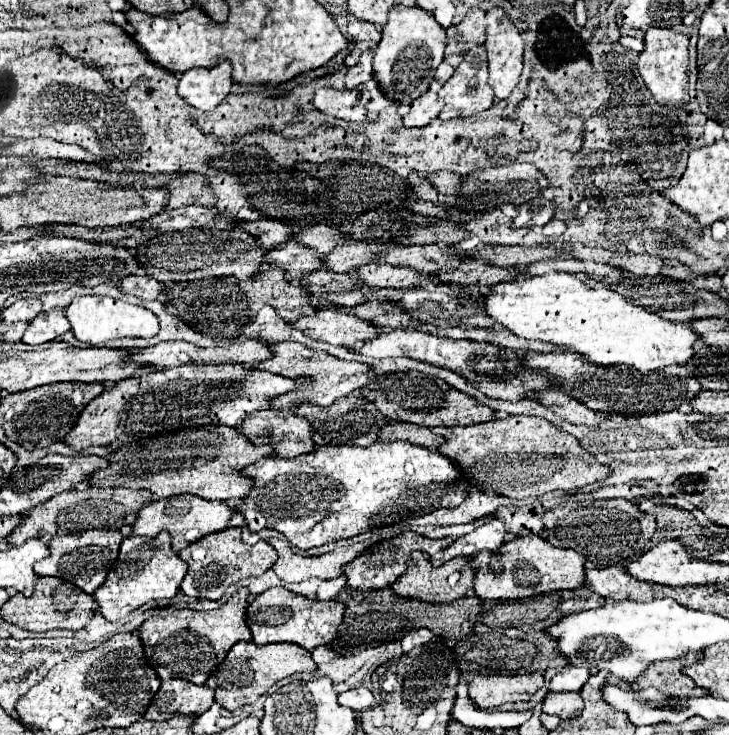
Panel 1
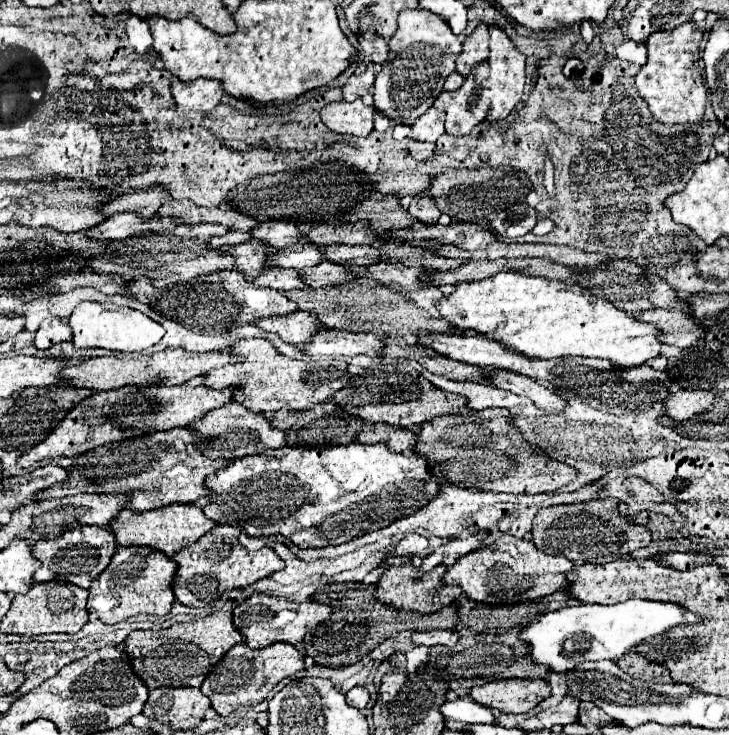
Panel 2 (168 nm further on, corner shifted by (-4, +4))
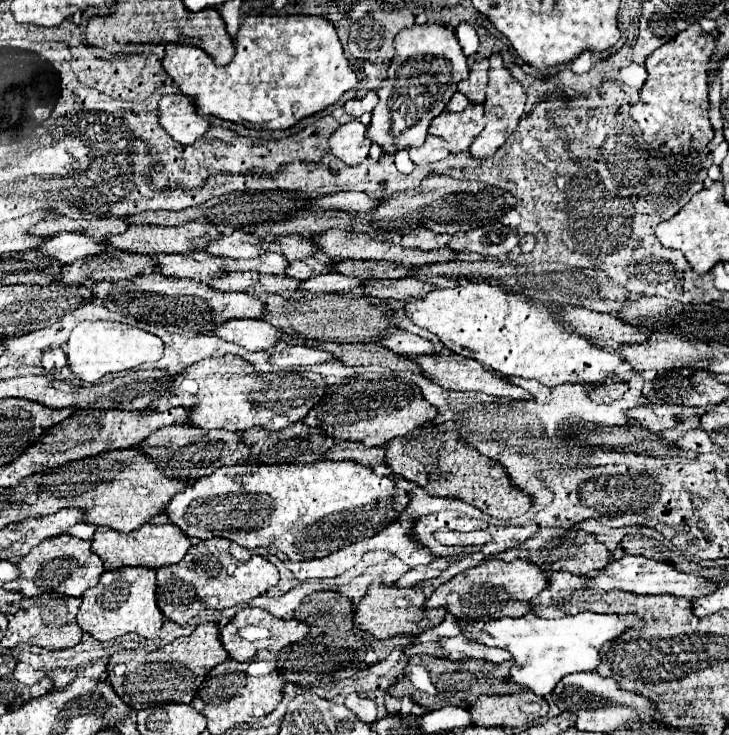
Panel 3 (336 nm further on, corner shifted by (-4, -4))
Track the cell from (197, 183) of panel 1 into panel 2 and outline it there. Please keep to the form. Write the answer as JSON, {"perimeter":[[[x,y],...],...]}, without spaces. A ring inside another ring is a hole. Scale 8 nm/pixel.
{"perimeter":[[[152,187],[146,191],[134,191],[128,195],[120,195],[120,197],[112,199],[110,203],[106,203],[100,211],[104,211],[106,215],[118,213],[118,211],[130,211],[130,213],[136,213],[138,217],[150,219],[160,209],[164,197],[168,197],[168,193],[164,193],[164,189]]]}

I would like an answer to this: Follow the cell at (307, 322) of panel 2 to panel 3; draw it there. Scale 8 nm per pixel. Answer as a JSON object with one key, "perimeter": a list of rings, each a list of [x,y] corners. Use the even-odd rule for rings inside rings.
{"perimeter":[[[232,319],[214,331],[224,341],[234,341],[248,351],[270,351],[282,341],[282,333],[262,319]]]}

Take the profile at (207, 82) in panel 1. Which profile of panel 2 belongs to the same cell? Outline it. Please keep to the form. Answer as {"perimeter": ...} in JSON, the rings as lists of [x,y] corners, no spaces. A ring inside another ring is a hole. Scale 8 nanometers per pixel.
{"perimeter":[[[196,79],[190,83],[174,81],[170,85],[170,91],[178,113],[188,113],[188,111],[208,113],[220,103],[220,97],[224,95],[220,81],[212,79]]]}

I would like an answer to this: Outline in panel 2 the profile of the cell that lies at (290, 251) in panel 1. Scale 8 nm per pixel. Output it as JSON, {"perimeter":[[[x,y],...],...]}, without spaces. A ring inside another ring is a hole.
{"perimeter":[[[248,239],[238,245],[228,245],[228,247],[224,247],[224,251],[232,251],[232,257],[236,259],[234,267],[242,275],[246,275],[246,279],[254,279],[266,267],[264,259],[268,257],[268,253],[266,253],[268,247],[264,243],[260,243],[258,239]]]}

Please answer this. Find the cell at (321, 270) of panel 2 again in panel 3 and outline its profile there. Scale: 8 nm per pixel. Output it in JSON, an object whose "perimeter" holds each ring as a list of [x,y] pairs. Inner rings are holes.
{"perimeter":[[[264,275],[260,277],[260,283],[254,289],[254,295],[262,293],[278,293],[282,297],[292,297],[300,289],[300,279],[292,279],[286,275]]]}

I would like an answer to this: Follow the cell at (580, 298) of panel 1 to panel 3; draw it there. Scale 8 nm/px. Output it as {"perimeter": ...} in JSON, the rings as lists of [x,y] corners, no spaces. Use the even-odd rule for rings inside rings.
{"perimeter":[[[484,281],[466,283],[452,289],[430,291],[424,299],[408,303],[406,315],[412,319],[412,323],[436,333],[444,343],[444,347],[448,347],[450,351],[464,355],[468,359],[476,359],[484,367],[494,369],[504,377],[518,375],[526,379],[538,379],[540,383],[552,387],[560,383],[600,383],[610,375],[614,375],[616,369],[626,363],[624,357],[620,357],[618,353],[606,353],[588,337],[576,333],[576,329],[564,321],[566,315],[564,305],[536,301],[526,295],[514,293],[502,285],[490,285]]]}

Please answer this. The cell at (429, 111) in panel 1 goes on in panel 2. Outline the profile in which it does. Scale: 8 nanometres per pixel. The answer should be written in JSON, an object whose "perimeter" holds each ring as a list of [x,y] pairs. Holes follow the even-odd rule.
{"perimeter":[[[430,107],[426,111],[426,115],[420,117],[420,121],[412,125],[410,139],[424,141],[424,143],[434,143],[444,132],[446,132],[446,125],[444,125],[442,113],[436,107]]]}

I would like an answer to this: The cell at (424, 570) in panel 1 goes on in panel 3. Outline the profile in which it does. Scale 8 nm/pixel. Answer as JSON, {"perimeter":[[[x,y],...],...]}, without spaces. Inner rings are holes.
{"perimeter":[[[372,583],[368,593],[362,597],[362,601],[356,607],[356,627],[366,627],[376,639],[388,639],[398,633],[408,633],[408,635],[420,635],[426,629],[436,627],[444,617],[446,609],[422,609],[426,603],[426,595],[420,587],[396,587],[396,585],[386,585],[386,583]]]}

